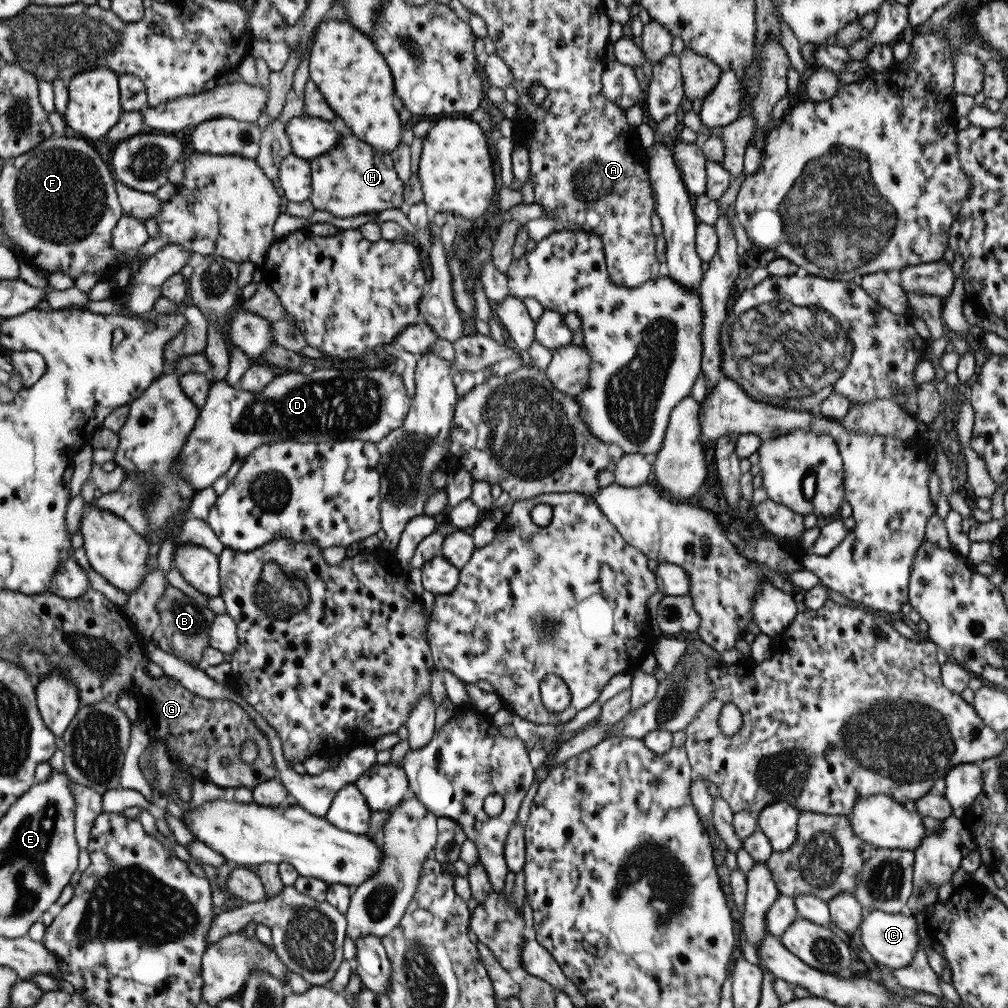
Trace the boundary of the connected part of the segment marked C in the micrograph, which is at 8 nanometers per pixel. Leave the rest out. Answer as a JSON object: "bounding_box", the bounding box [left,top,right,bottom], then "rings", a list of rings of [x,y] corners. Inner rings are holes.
{"bounding_box":[858,910,918,969],"rings":[[[871,910],[863,914],[861,924],[858,926],[859,938],[863,948],[871,955],[871,958],[889,969],[901,969],[907,966],[918,948],[918,936],[915,928],[915,920],[907,912],[887,914],[879,910]]]}

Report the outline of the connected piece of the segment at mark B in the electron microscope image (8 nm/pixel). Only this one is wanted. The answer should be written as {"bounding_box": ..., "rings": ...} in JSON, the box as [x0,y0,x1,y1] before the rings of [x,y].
{"bounding_box":[154,583,215,664],"rings":[[[165,583],[163,592],[159,598],[156,598],[154,607],[159,617],[158,628],[172,648],[171,654],[183,662],[197,664],[203,649],[208,646],[207,631],[215,614],[211,613],[205,605],[197,604],[192,598],[169,583]]]}

